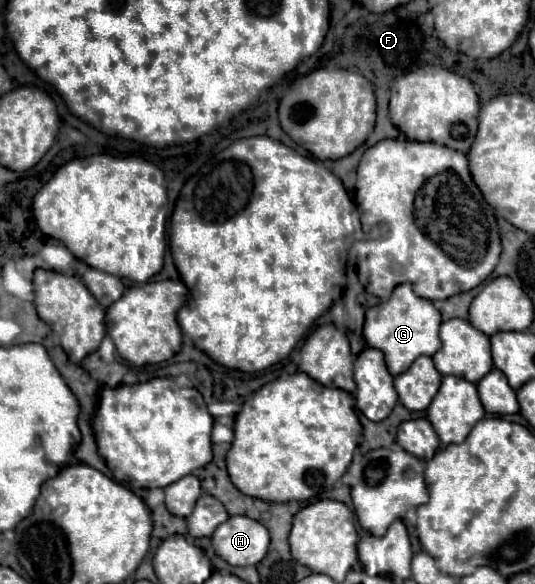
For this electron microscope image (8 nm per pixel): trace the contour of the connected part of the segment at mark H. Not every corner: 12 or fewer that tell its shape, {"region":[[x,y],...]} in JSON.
{"region":[[230,517],[212,547],[230,565],[256,565],[268,551],[268,529]]}

